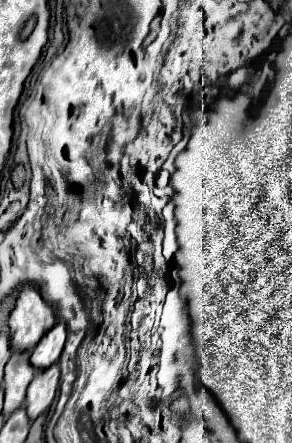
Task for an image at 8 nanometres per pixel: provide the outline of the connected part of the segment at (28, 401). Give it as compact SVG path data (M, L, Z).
M53 364L51 368L39 370L35 374L35 378L31 380L29 388L27 388L27 396L25 396L25 406L27 406L27 416L29 420L35 420L41 412L45 412L57 392L57 384L59 384L59 366Z

